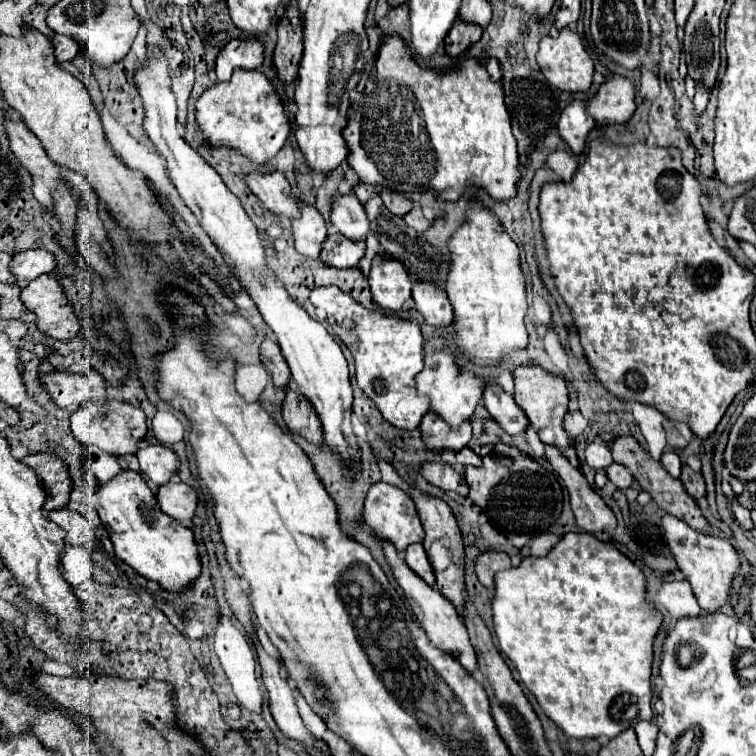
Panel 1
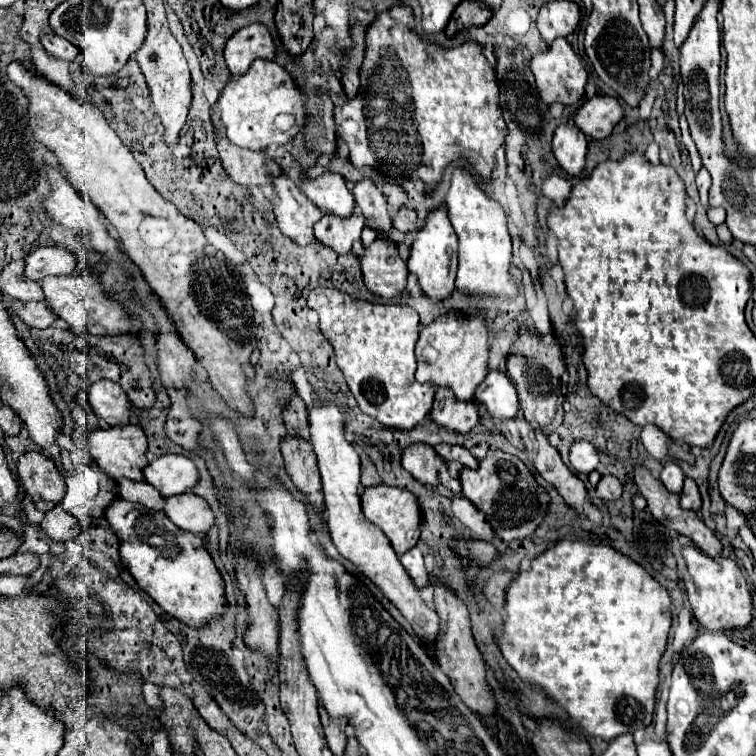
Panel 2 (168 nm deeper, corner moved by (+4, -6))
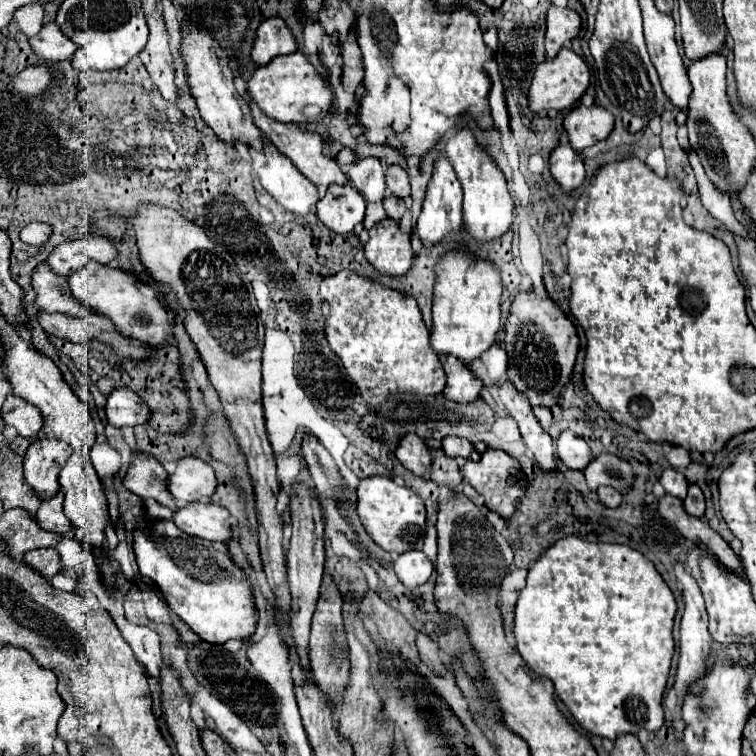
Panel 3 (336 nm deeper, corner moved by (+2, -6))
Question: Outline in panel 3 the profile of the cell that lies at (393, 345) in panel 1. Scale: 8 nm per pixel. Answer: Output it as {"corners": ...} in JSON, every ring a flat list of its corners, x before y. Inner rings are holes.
{"corners":[[341,270,321,282,319,296,329,304,329,318,325,324,325,338,329,348,341,358,349,378,357,384,363,400,369,406,383,406,393,396,413,394,419,398,441,394,445,388,445,372,441,368,439,356,429,348,429,330,423,324,421,310,411,296,397,290,389,290,357,272]]}

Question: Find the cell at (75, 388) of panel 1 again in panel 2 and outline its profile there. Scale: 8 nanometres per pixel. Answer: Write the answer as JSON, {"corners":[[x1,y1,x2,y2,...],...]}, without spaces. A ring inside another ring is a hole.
{"corners":[[99,380,89,386,89,396,91,396,91,406,101,422,105,426,119,426,119,424,129,424,129,414,131,414,131,400,115,384,113,380]]}

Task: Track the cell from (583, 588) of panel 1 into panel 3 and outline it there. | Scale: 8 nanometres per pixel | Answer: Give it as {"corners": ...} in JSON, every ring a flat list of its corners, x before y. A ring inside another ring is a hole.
{"corners":[[577,536,561,538,545,554,541,554,537,564,529,570,527,586,519,592,517,606,515,606,517,652,525,658,525,662,537,674,547,676,547,678,551,678,555,682,557,696,569,706,569,712,573,714,573,718,581,726,585,726,585,730,589,730,591,734,615,740,621,734,637,734,641,728,659,730,661,724,663,724,661,698,663,698,663,690,665,690,665,684,667,684,671,658,673,658,673,652,675,652,675,644,673,644,673,636,671,636,675,612,677,612,677,602,675,602,669,586,665,584,661,574,655,570,653,562,647,560,641,552,633,550,631,546,623,546,623,544,601,544,601,542,595,544,595,542,585,542,585,540,577,538]]}

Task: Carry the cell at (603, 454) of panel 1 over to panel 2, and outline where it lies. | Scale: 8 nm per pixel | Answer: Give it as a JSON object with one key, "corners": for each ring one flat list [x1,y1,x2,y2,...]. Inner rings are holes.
{"corners":[[577,440,571,444,569,460,571,466,581,474,589,474,595,468,599,468,599,452,587,440]]}

